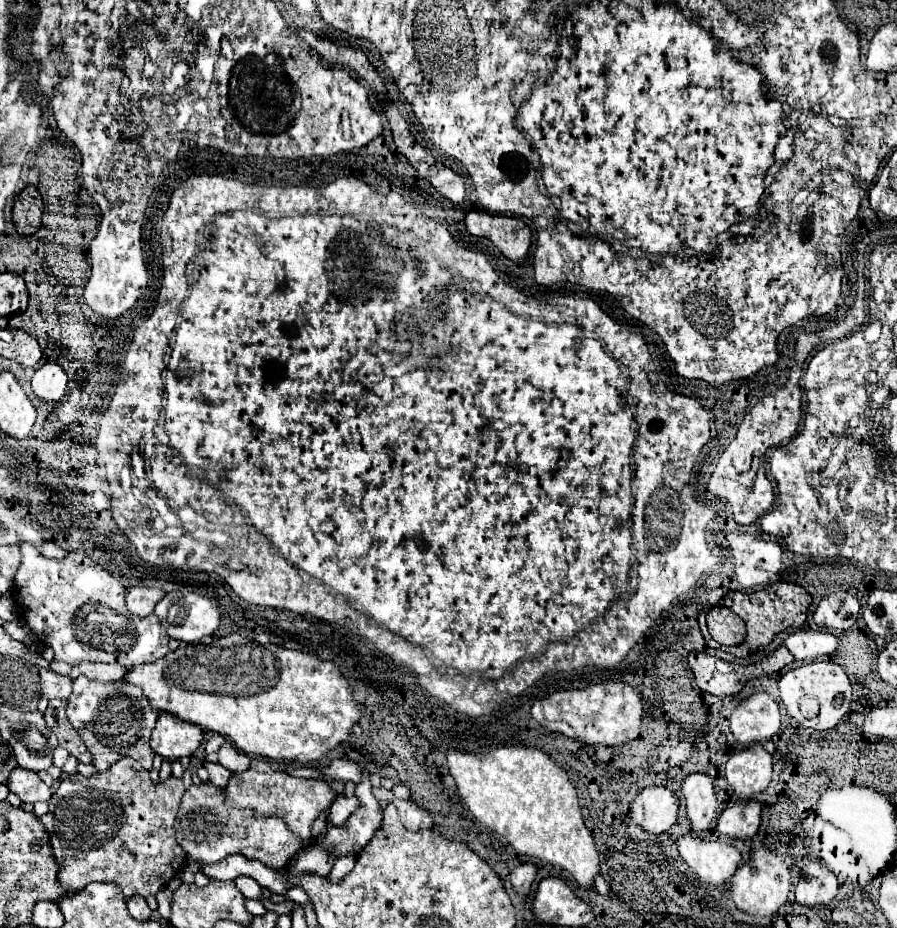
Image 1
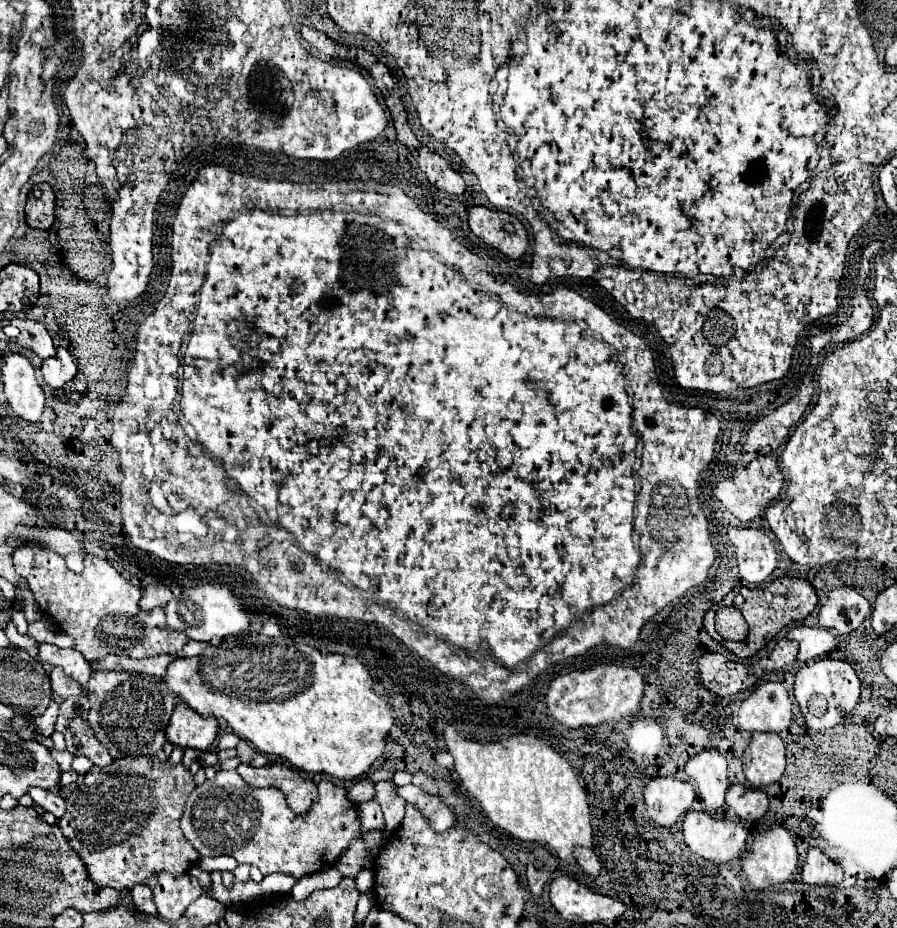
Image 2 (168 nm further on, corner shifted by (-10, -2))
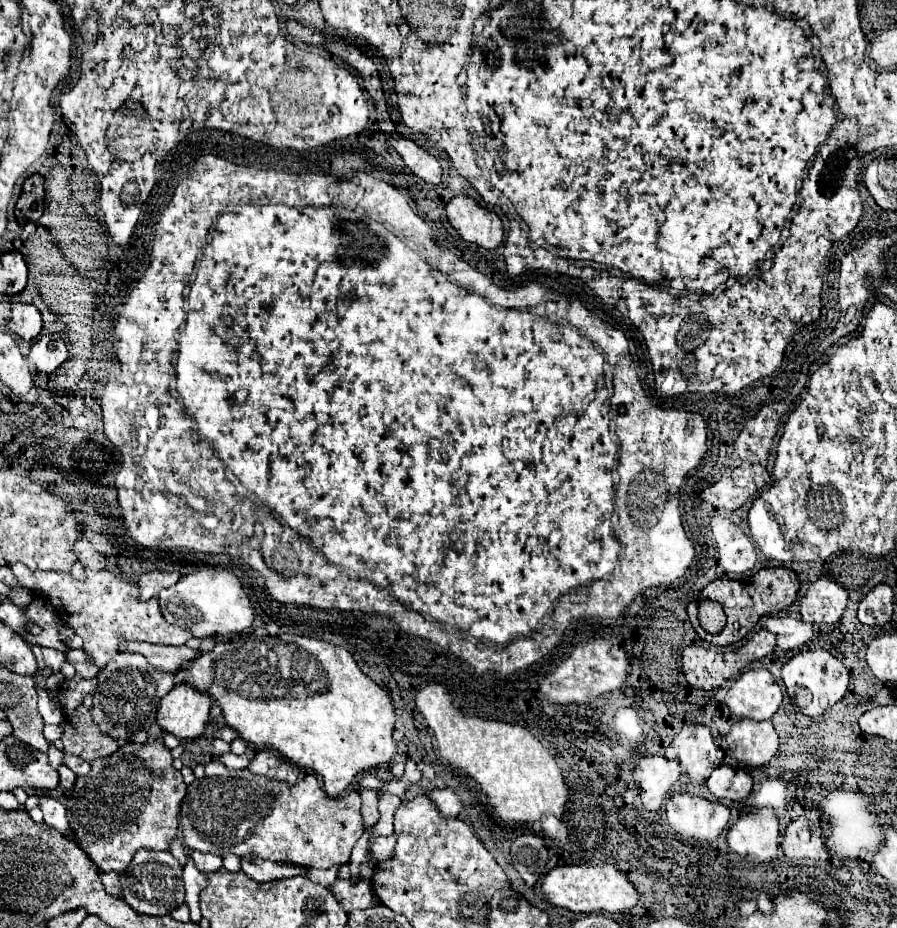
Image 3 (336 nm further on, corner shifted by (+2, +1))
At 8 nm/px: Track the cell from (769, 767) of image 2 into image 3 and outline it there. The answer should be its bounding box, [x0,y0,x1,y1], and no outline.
[726,718,778,766]

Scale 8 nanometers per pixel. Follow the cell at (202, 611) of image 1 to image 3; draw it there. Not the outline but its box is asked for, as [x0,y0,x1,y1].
[158,570,254,639]

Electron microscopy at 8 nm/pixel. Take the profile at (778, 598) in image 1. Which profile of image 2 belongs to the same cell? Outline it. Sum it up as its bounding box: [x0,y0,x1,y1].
[704,577,818,657]

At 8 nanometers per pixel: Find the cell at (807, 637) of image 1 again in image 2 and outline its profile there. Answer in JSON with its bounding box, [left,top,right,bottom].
[786,625,836,663]

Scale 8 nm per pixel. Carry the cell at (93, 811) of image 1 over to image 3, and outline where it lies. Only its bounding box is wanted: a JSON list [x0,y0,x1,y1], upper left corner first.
[66,736,186,872]

